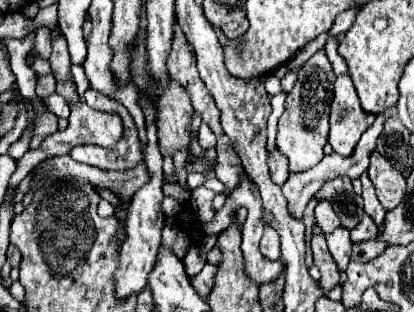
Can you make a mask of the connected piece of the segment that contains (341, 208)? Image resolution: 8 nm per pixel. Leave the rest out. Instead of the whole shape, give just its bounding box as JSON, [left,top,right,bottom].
[315,177,365,229]

